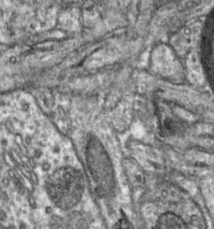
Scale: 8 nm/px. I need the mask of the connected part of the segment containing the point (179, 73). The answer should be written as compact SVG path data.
M160 42L153 46L148 71L171 82L185 80L183 60L177 57L167 42Z

